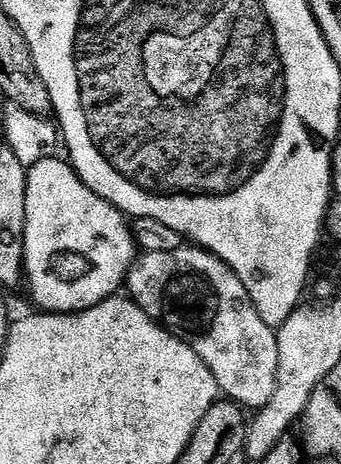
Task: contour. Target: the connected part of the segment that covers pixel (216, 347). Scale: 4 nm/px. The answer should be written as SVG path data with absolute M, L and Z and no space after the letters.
M194 245L169 249L169 253L142 252L127 275L125 291L150 319L185 340L209 365L209 373L230 402L244 409L269 405L277 389L276 328L261 321L245 285L219 258Z

